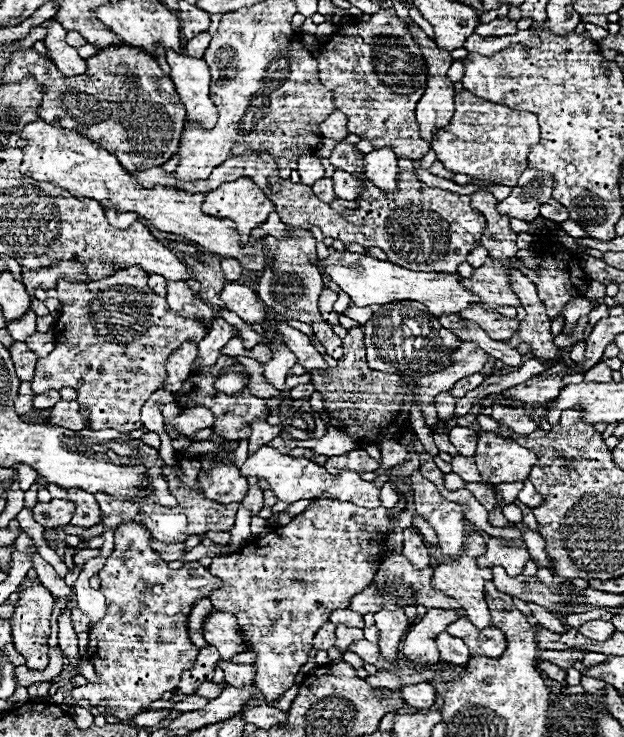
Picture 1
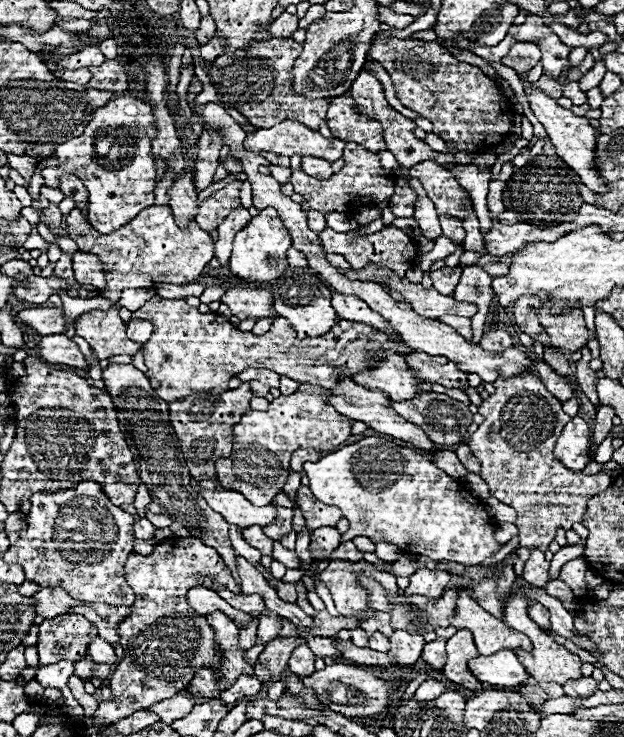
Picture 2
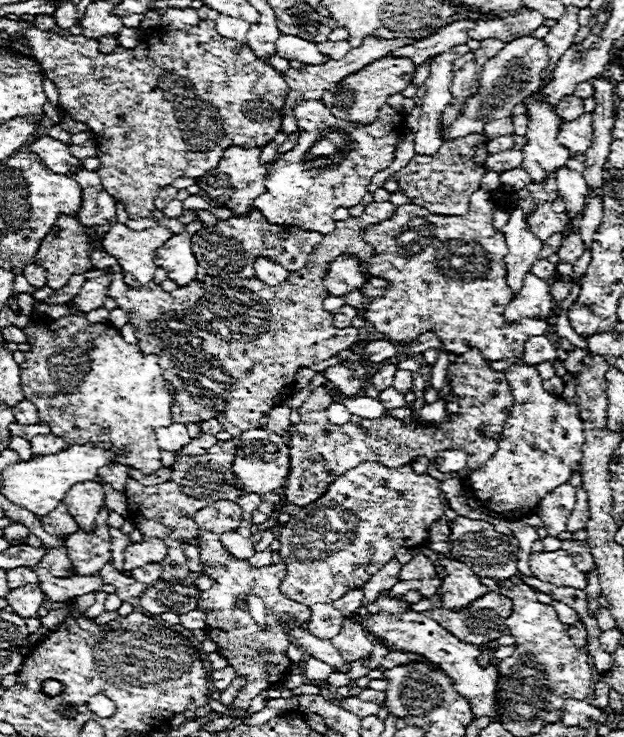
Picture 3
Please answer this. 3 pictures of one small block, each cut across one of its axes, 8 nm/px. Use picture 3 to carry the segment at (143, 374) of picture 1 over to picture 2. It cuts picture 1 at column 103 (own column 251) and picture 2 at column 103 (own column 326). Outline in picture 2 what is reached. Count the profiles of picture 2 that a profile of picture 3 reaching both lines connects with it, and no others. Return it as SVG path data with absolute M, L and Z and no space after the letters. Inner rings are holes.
M150 206L144 208L136 218L132 218L122 228L114 230L112 234L100 234L88 222L88 218L74 208L66 216L68 236L78 244L82 252L92 252L100 256L106 274L106 290L100 296L108 300L120 300L120 292L124 288L154 288L158 284L188 284L196 280L204 266L214 256L214 242L208 232L198 228L196 222L188 226L184 234L170 214L170 206ZM118 308L102 314L82 314L76 324L76 334L82 336L94 350L94 354L104 360L116 354L136 354L140 346L126 336L126 324L118 316Z

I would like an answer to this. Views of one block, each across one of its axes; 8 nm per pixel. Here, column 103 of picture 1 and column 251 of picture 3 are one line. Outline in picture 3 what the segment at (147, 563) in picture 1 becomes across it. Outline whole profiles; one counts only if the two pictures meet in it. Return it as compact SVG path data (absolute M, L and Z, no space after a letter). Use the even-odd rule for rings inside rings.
M220 500L216 504L210 504L208 508L202 508L196 512L194 520L198 526L198 548L202 562L206 566L208 576L212 576L214 584L212 588L200 592L198 598L198 608L212 610L208 616L208 626L206 634L214 638L218 644L218 654L228 660L232 668L236 668L236 676L246 678L246 686L238 692L234 698L232 706L240 710L248 710L252 698L262 694L266 688L272 688L284 678L284 672L288 672L290 658L286 656L286 648L290 644L290 636L284 630L284 616L294 618L296 622L308 622L310 618L310 608L302 606L298 602L288 600L280 592L280 582L286 576L286 564L272 564L264 568L250 568L248 560L236 560L232 554L224 550L220 544L220 534L226 530L236 530L240 526L242 518L242 508L238 504L232 504L228 500ZM238 594L258 594L266 602L266 612L268 612L268 630L260 630L254 620L248 616L248 608L234 608L234 600Z

